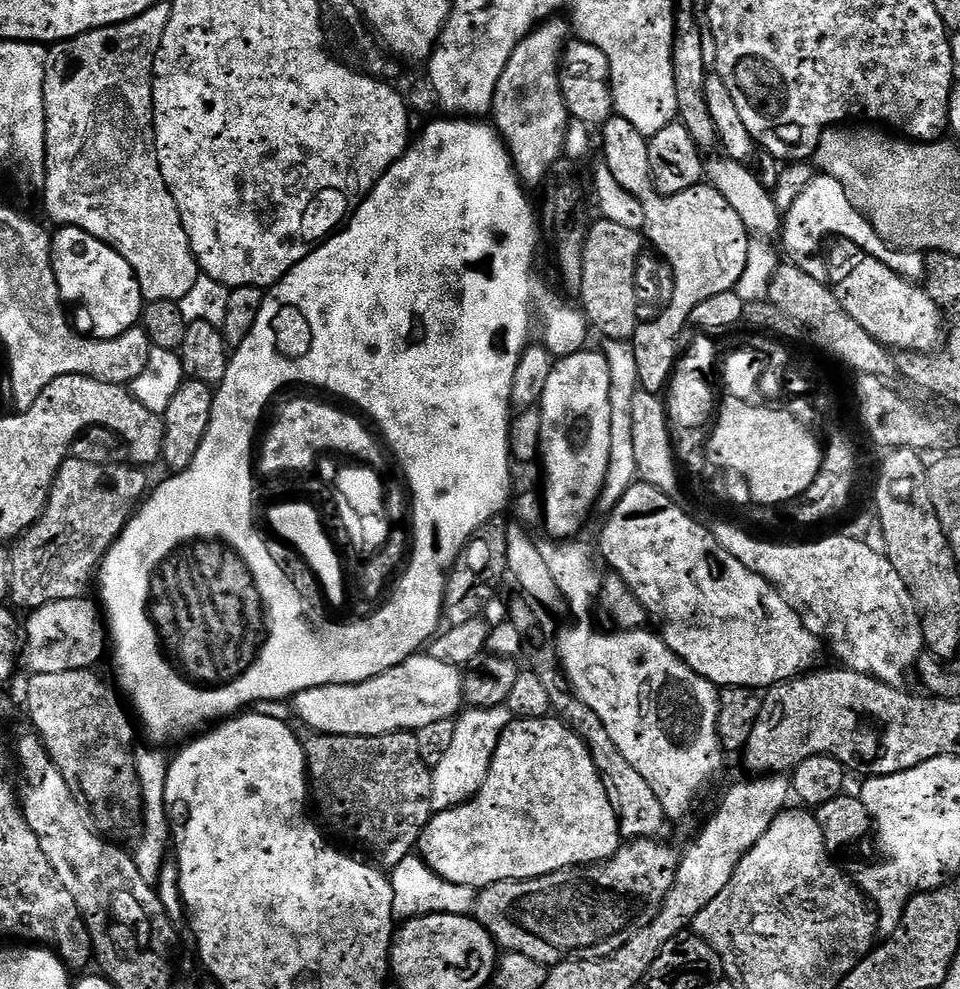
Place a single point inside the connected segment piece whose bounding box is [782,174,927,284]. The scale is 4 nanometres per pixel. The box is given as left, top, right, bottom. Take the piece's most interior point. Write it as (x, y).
(822, 210)

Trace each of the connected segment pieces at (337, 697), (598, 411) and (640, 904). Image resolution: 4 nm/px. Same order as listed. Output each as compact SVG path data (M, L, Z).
M417 654L411 656L406 662L402 662L398 666L394 666L390 670L386 670L382 674L378 674L361 684L327 684L321 688L308 688L306 691L300 692L295 696L294 704L296 704L297 718L302 723L309 724L312 727L311 731L316 734L323 734L325 736L381 736L382 734L390 734L391 732L415 732L417 728L430 726L430 722L451 720L465 707L464 677L457 665L438 662L438 658L434 658L430 654Z
M581 350L557 359L546 381L546 394L538 405L542 414L542 442L539 459L544 460L544 492L542 491L542 524L548 527L549 537L576 538L580 527L597 507L600 491L608 477L612 461L610 442L610 366L603 351Z
M659 839L633 840L625 843L616 851L615 855L600 864L589 864L578 868L563 868L557 872L551 872L545 876L530 878L529 880L494 882L489 888L479 889L474 905L474 918L492 935L493 940L504 952L521 952L529 956L529 958L534 958L534 962L555 966L567 960L601 960L607 956L613 956L618 950L622 950L622 946L626 946L626 942L630 942L630 938L634 938L634 934L638 934L638 930L650 926L654 922L654 918L658 918L658 914L674 886L674 878L680 865L681 853L679 851L675 852L668 844L660 843L664 842Z

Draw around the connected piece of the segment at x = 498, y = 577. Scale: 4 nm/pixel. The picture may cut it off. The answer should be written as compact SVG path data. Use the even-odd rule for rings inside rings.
M497 518L487 522L472 535L468 545L460 551L460 556L452 565L444 586L443 619L449 625L479 620L484 615L484 607L497 595L496 587L509 575L506 558L506 534L508 524Z

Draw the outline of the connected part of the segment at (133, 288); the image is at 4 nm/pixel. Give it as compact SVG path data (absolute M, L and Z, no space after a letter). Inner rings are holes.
M60 226L52 236L52 269L58 282L61 301L72 304L84 304L88 316L92 319L91 335L97 340L113 340L126 330L137 327L144 315L145 299L140 293L140 283L126 258L114 251L109 244L86 234L81 228Z

